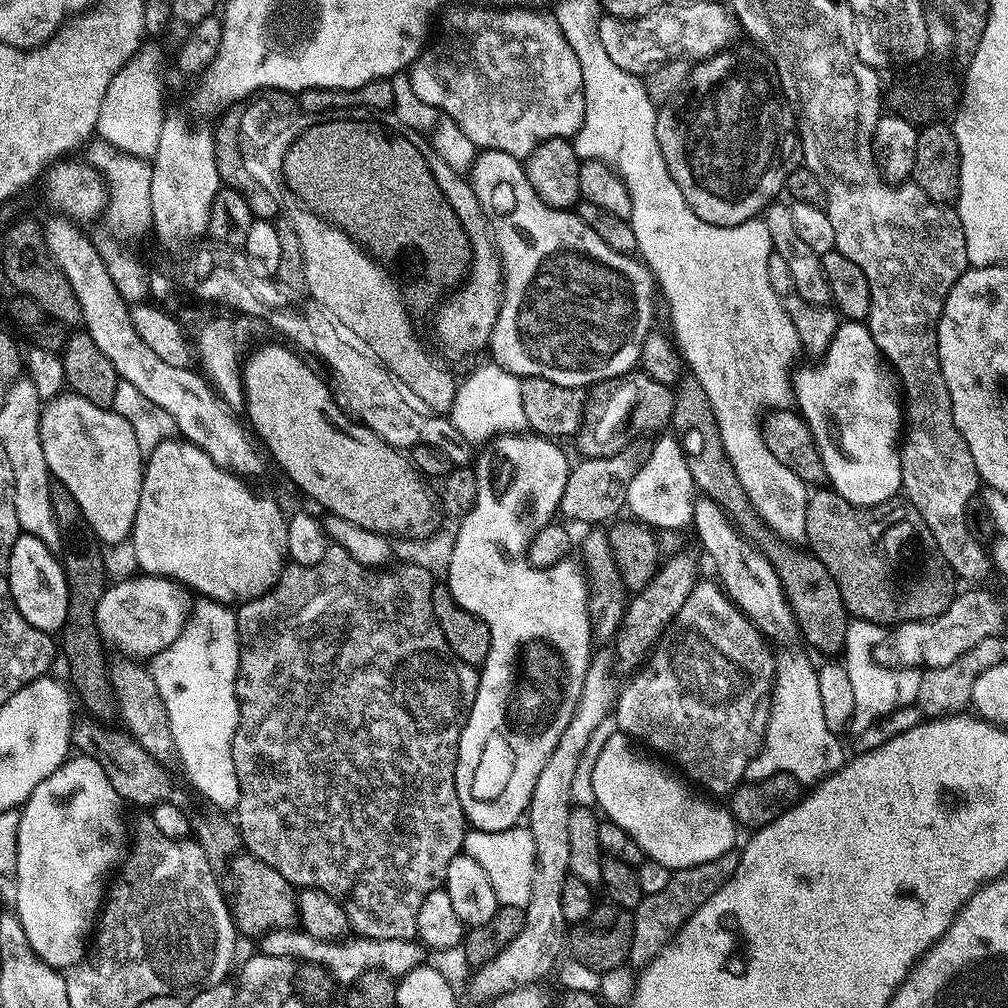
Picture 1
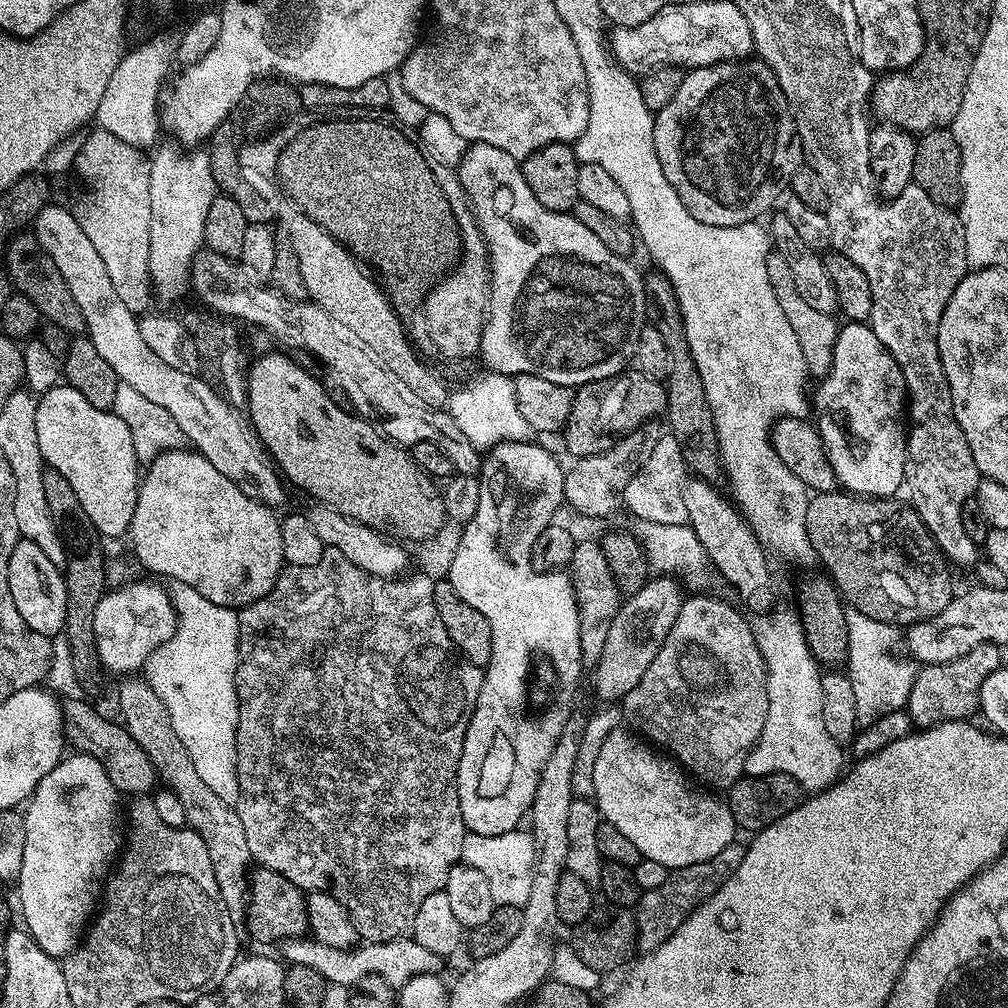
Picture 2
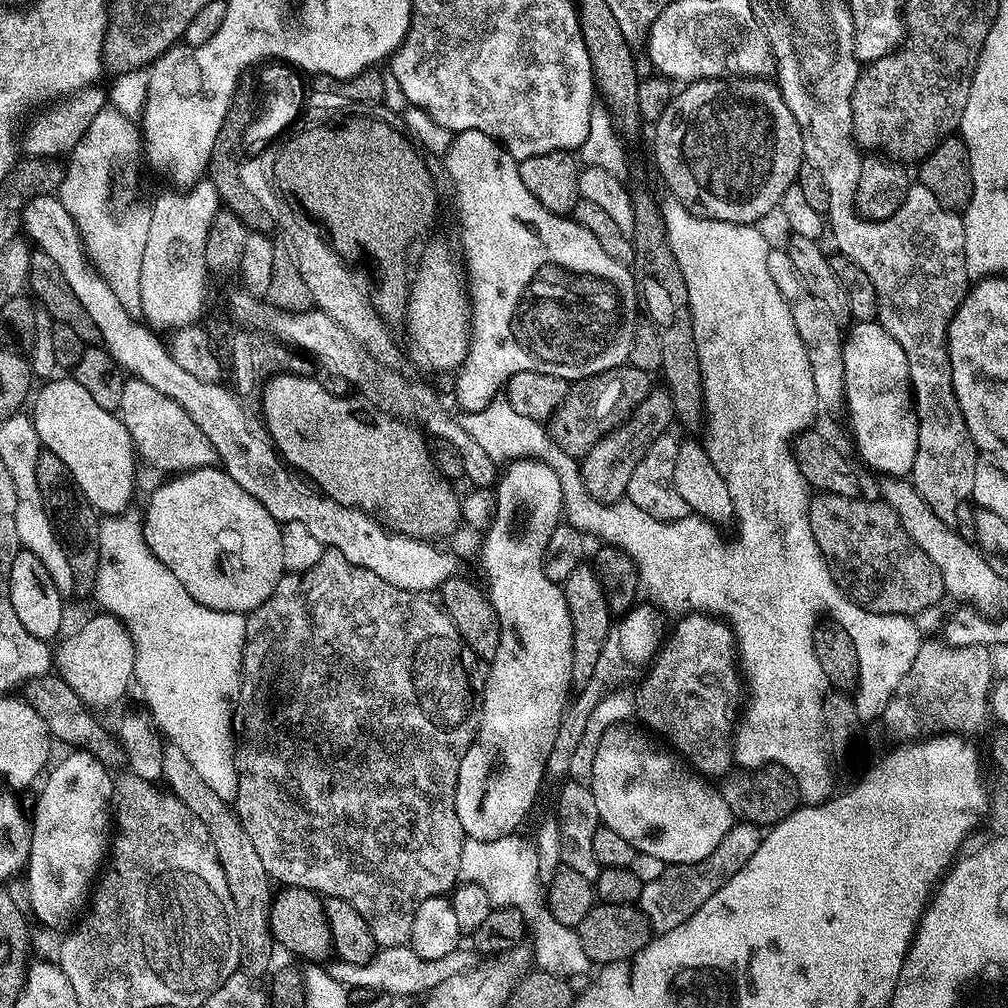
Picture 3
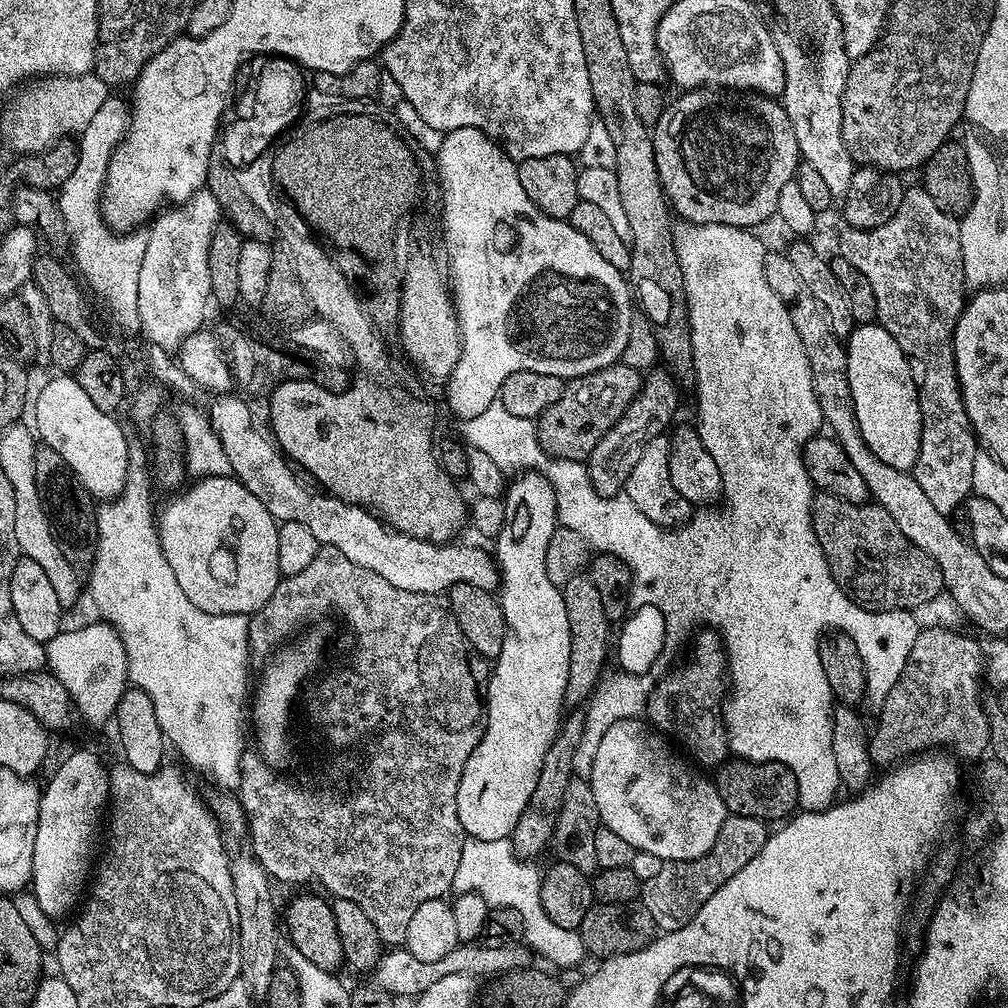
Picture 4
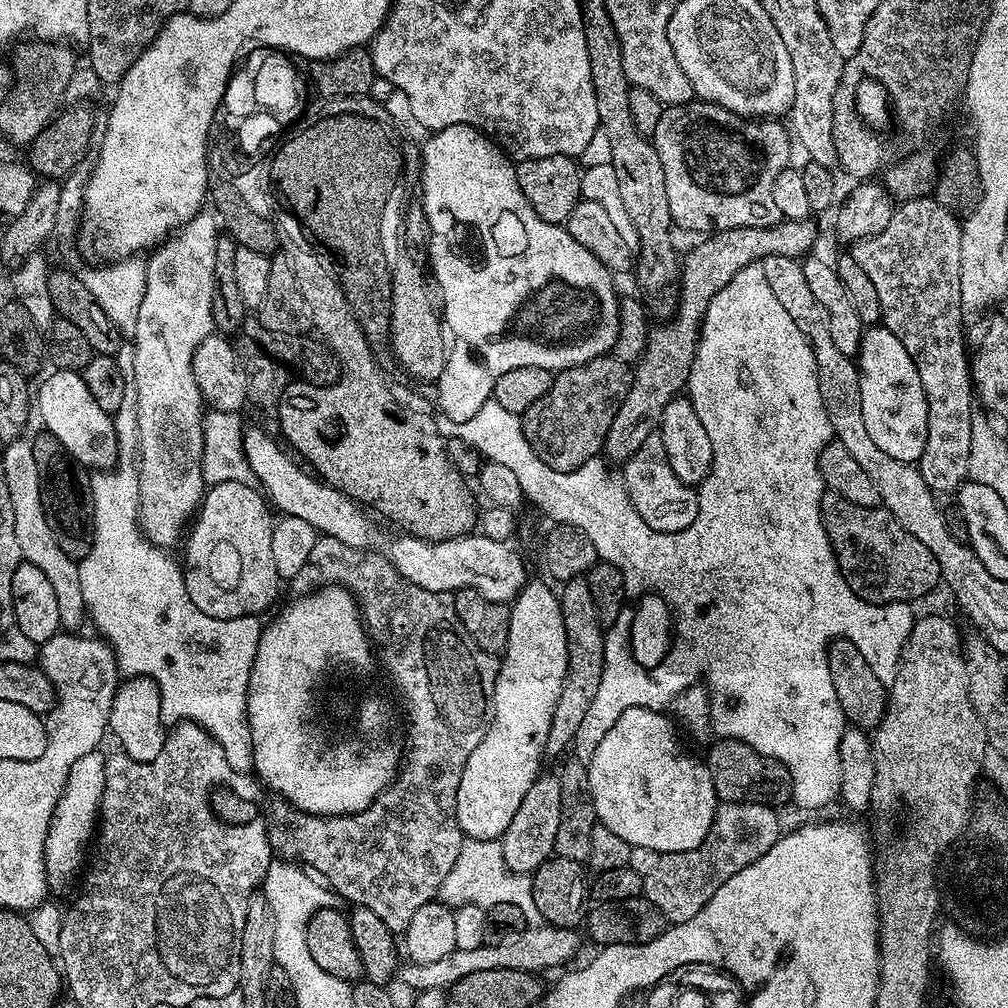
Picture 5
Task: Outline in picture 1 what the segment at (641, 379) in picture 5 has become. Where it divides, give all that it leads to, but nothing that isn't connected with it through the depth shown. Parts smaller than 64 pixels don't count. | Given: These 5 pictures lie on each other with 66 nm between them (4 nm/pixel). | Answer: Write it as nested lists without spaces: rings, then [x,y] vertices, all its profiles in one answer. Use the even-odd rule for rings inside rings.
[[[637,442],[621,447],[620,452],[613,456],[577,459],[577,464],[575,461],[568,473],[566,490],[562,490],[559,515],[565,516],[565,521],[573,520],[576,524],[584,524],[583,526],[600,526],[617,519],[628,503],[630,478],[638,474],[651,449],[651,443]]]

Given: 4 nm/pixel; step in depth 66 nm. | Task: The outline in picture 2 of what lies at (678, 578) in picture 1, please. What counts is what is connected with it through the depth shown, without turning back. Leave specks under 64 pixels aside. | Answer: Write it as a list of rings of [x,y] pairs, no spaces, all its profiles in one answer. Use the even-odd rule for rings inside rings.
[[[668,576],[649,579],[638,594],[627,597],[621,603],[618,614],[612,620],[602,658],[594,668],[596,688],[604,702],[616,702],[628,696],[630,690],[638,686],[642,674],[646,674],[650,662],[654,662],[654,654],[658,654],[666,634],[670,634],[674,618],[678,618],[682,603],[679,583],[679,579]]]

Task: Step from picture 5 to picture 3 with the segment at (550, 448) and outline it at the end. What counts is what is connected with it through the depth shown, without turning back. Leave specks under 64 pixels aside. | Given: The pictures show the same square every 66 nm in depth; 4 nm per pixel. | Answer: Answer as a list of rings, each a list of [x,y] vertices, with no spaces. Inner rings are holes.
[[[631,366],[611,368],[597,376],[569,383],[568,393],[550,421],[552,441],[566,454],[583,458],[622,418],[632,413],[653,391],[653,377]]]

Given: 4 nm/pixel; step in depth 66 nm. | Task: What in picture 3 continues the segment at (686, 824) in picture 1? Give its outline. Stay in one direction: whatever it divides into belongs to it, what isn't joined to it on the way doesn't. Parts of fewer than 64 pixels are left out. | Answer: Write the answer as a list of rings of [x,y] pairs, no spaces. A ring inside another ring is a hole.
[[[625,722],[608,728],[606,734],[602,734],[602,742],[598,742],[598,754],[594,754],[590,787],[594,802],[598,802],[601,825],[626,838],[637,852],[662,858],[666,866],[693,864],[706,858],[732,828],[734,817],[730,806],[724,801],[719,787],[711,788],[708,785],[711,783],[693,771],[675,751],[661,746],[647,731],[631,728],[630,725]]]

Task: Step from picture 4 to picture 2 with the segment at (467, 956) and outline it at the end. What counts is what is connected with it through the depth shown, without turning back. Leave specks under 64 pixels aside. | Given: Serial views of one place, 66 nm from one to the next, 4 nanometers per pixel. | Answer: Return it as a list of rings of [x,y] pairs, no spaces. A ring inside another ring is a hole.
[[[297,938],[279,941],[278,948],[280,948],[278,956],[281,961],[289,965],[310,966],[310,970],[318,970],[318,974],[322,974],[322,978],[328,984],[355,986],[359,980],[367,976],[381,976],[393,986],[399,986],[410,982],[410,978],[415,976],[439,973],[440,964],[442,964],[442,958],[438,954],[426,950],[426,946],[418,946],[418,942],[411,938],[377,944],[364,942],[355,948],[326,946],[326,942],[318,942],[311,938]]]

